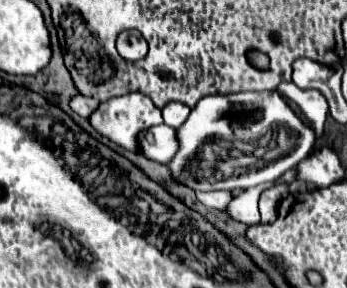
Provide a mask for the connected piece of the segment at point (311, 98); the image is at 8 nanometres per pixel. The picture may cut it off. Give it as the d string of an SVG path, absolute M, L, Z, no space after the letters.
M283 82L277 90L281 96L287 96L303 110L303 114L309 120L311 130L315 132L315 138L319 140L323 136L323 124L329 114L329 104L325 96L319 90L301 90L293 82Z

